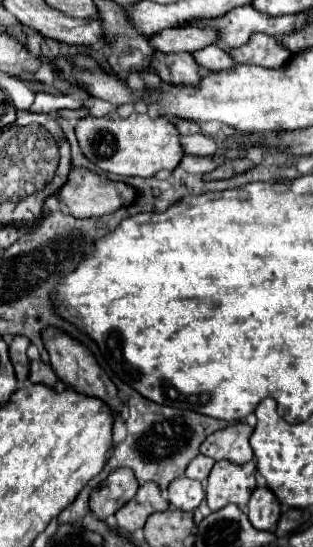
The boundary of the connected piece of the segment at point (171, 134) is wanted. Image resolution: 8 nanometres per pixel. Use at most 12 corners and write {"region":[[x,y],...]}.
{"region":[[85,117],[83,155],[117,175],[173,171],[185,151],[169,117]]}

